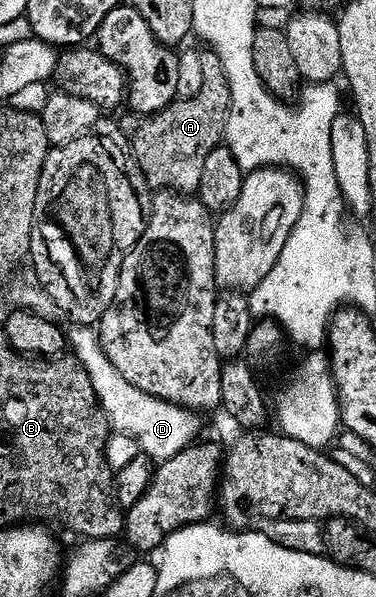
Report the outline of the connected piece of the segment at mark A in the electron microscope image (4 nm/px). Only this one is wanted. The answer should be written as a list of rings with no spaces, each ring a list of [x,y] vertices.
[[[206,49],[201,54],[200,62],[204,72],[204,85],[200,93],[191,99],[178,99],[163,111],[145,116],[141,120],[142,124],[135,131],[132,131],[134,138],[133,156],[141,160],[142,173],[149,176],[151,188],[176,191],[180,195],[193,196],[200,189],[204,163],[208,160],[208,155],[216,148],[223,146],[226,122],[230,116],[228,77],[224,73],[224,61],[220,61],[220,57],[215,51]]]

